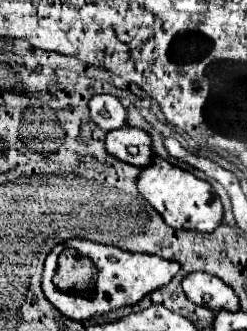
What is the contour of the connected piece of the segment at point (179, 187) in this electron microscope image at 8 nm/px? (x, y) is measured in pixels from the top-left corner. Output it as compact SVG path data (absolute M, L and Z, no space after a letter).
M155 157L153 167L141 171L137 187L139 193L157 209L157 213L173 229L213 233L223 221L223 205L221 199L213 193L213 187L207 181L197 179L191 171L185 171L161 157Z

